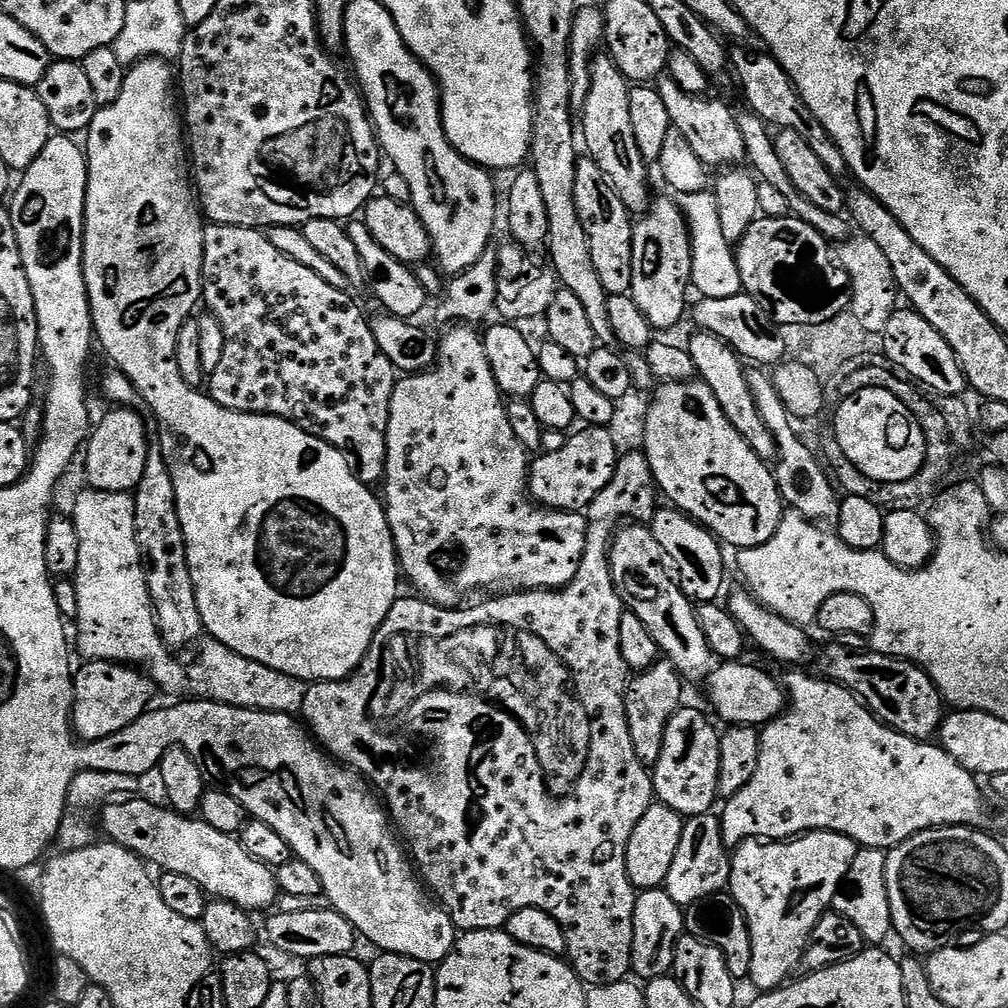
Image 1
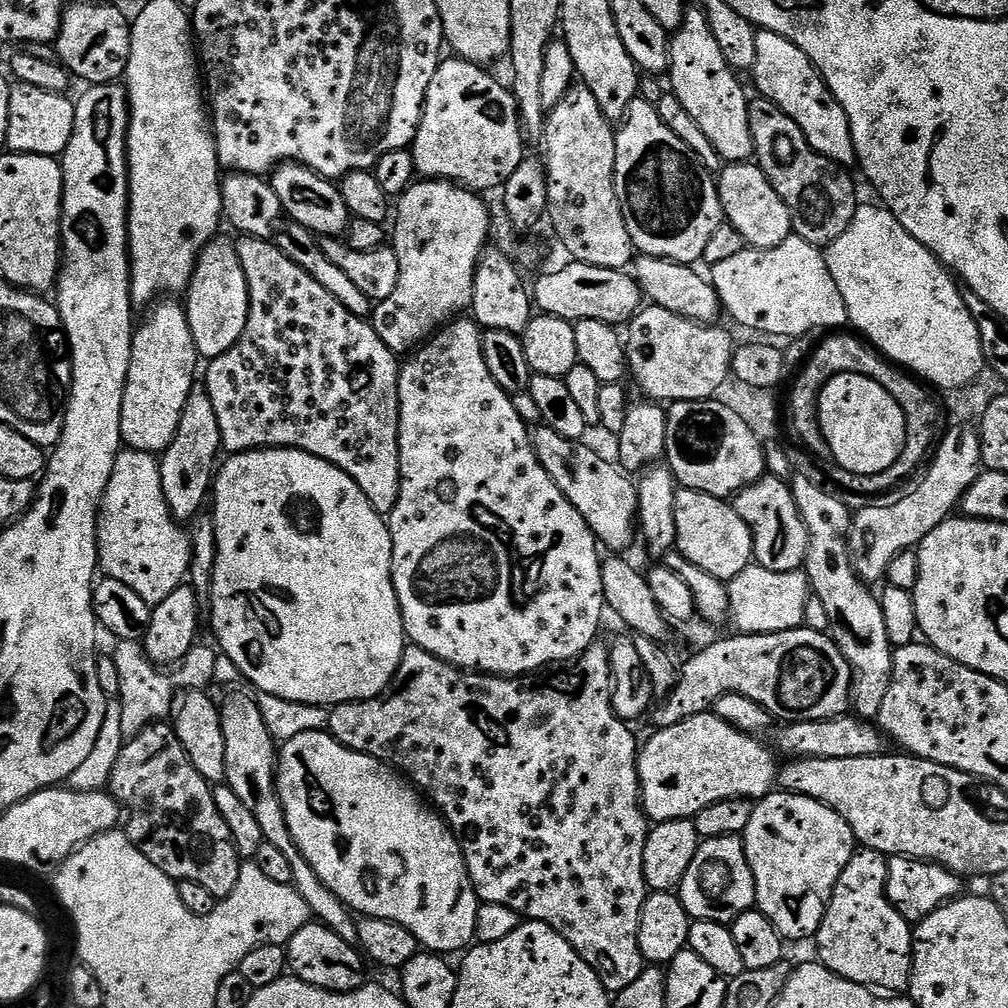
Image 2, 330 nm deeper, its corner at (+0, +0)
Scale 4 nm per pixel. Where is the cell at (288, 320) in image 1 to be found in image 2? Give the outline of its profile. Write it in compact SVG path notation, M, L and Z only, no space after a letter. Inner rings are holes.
M241 235L235 241L238 262L242 264L242 274L246 274L246 286L250 294L250 310L246 330L242 330L242 338L226 354L215 357L208 368L208 384L206 391L210 402L214 402L214 414L218 414L220 442L223 451L228 454L237 452L255 452L258 448L297 448L303 452L314 454L334 466L338 466L360 487L362 494L372 503L372 509L381 514L391 514L398 502L400 493L400 369L401 361L397 353L391 352L378 338L371 323L365 317L350 314L334 294L329 294L306 274L282 250L276 247L271 239L259 236Z

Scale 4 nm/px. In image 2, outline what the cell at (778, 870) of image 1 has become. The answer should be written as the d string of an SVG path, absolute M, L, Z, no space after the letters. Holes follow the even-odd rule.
M776 790L753 807L742 839L754 874L755 907L770 918L785 941L815 937L832 887L858 848L850 826L830 806L814 798Z

